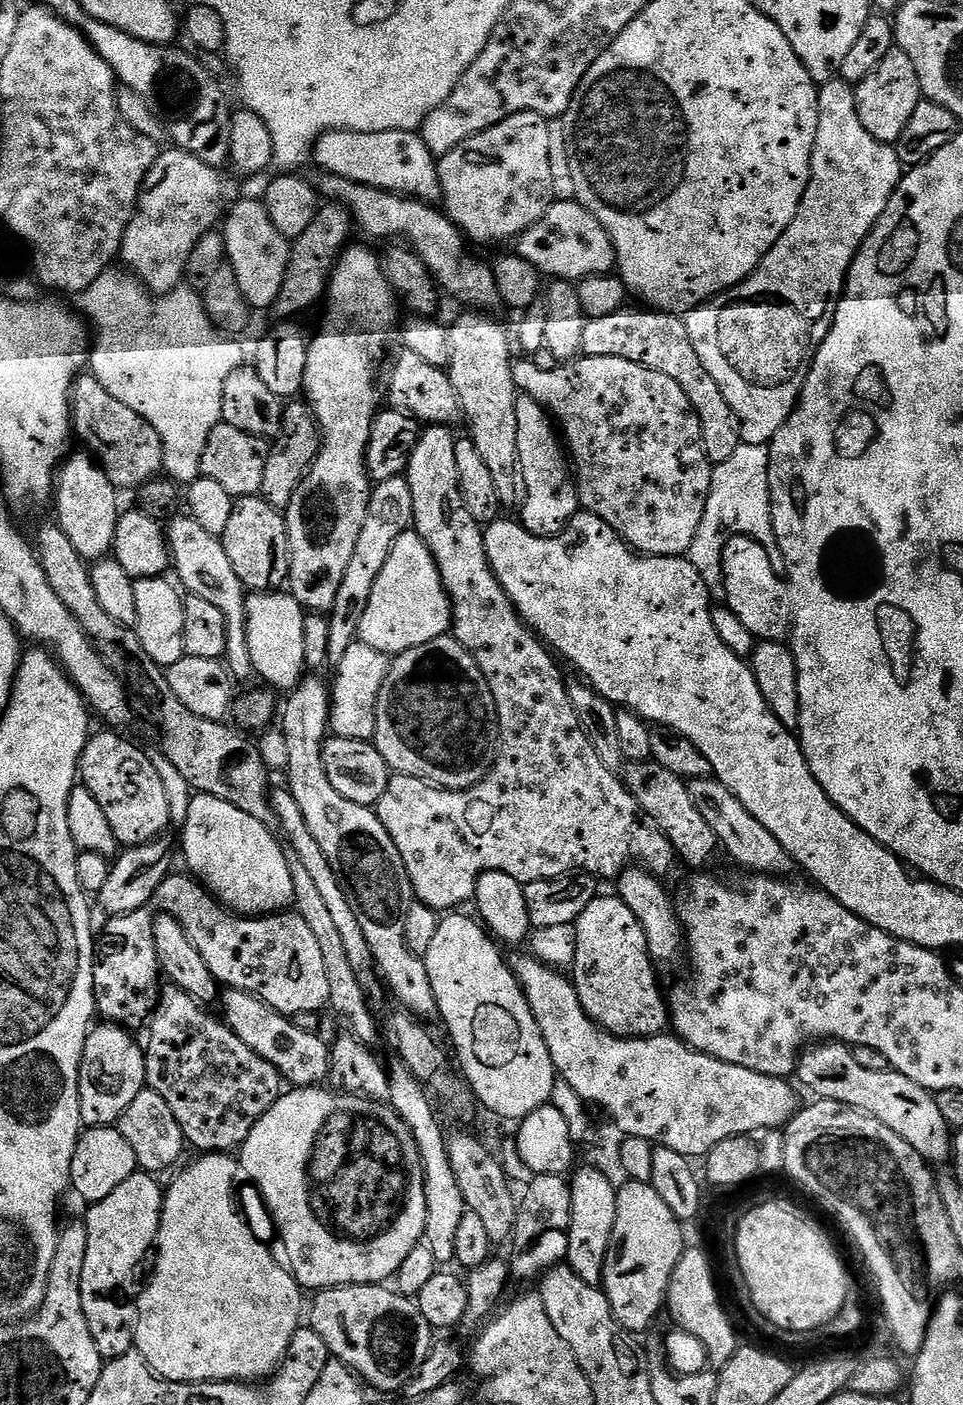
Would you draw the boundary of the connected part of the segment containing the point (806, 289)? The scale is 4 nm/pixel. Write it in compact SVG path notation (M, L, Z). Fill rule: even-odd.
M837 78L819 85L819 89L818 138L814 138L810 178L794 222L786 226L782 238L774 242L760 265L741 284L713 296L707 304L692 309L686 316L690 342L694 342L706 374L718 382L722 398L738 414L740 439L746 444L771 444L796 408L812 359L834 322L850 266L864 239L874 230L878 218L882 218L882 210L886 210L902 175L895 147L878 142L862 126L856 109L855 87Z

